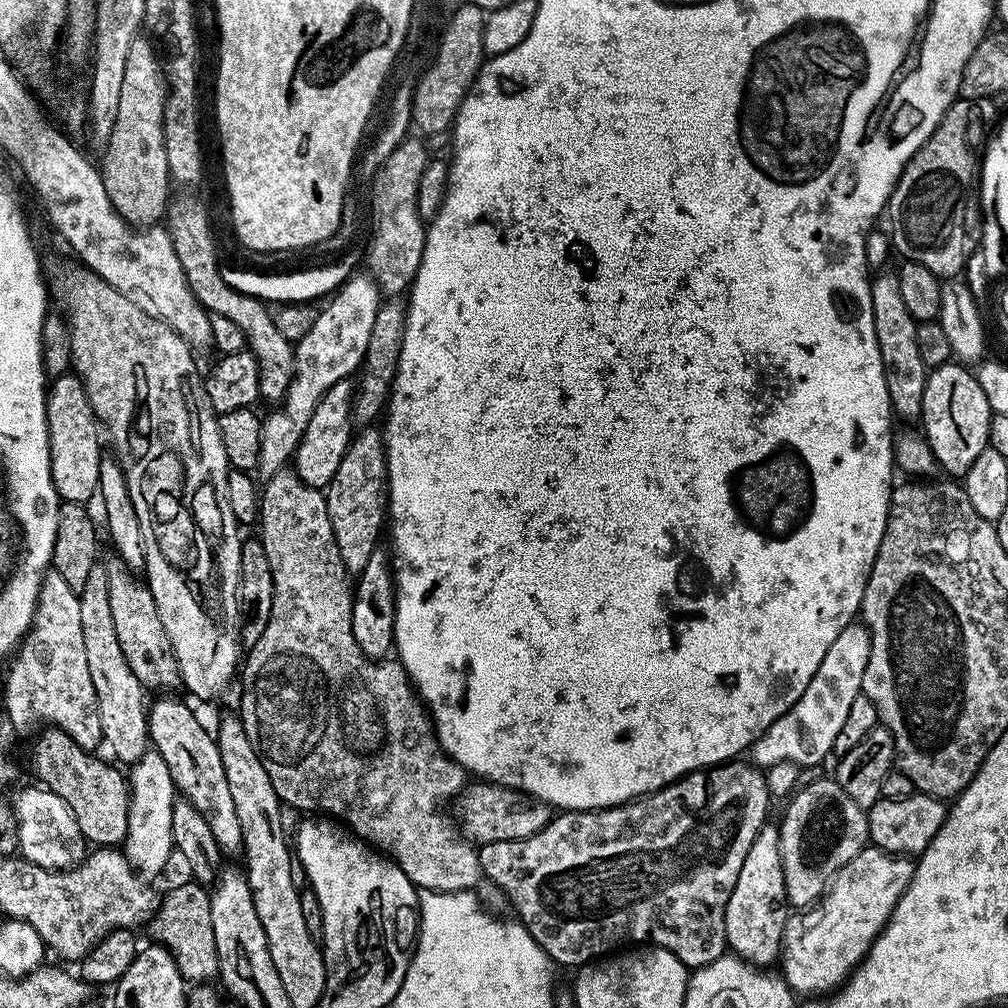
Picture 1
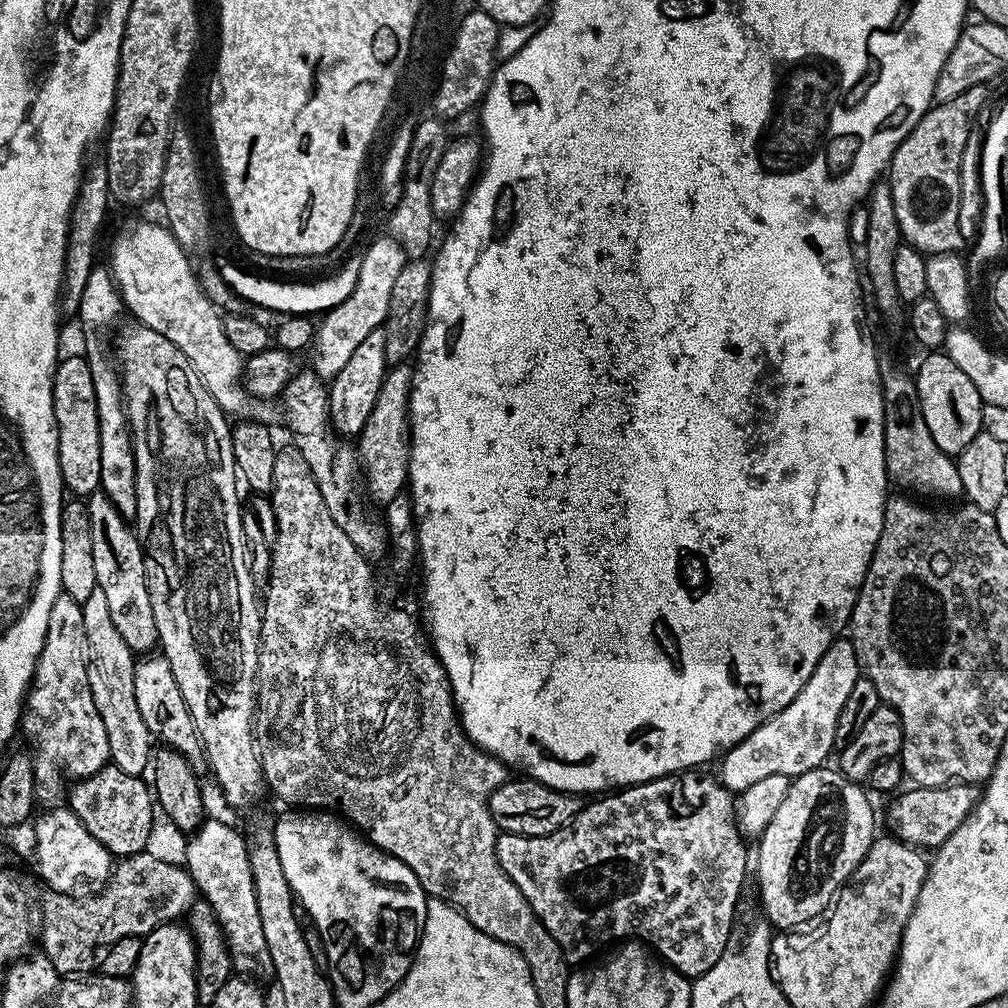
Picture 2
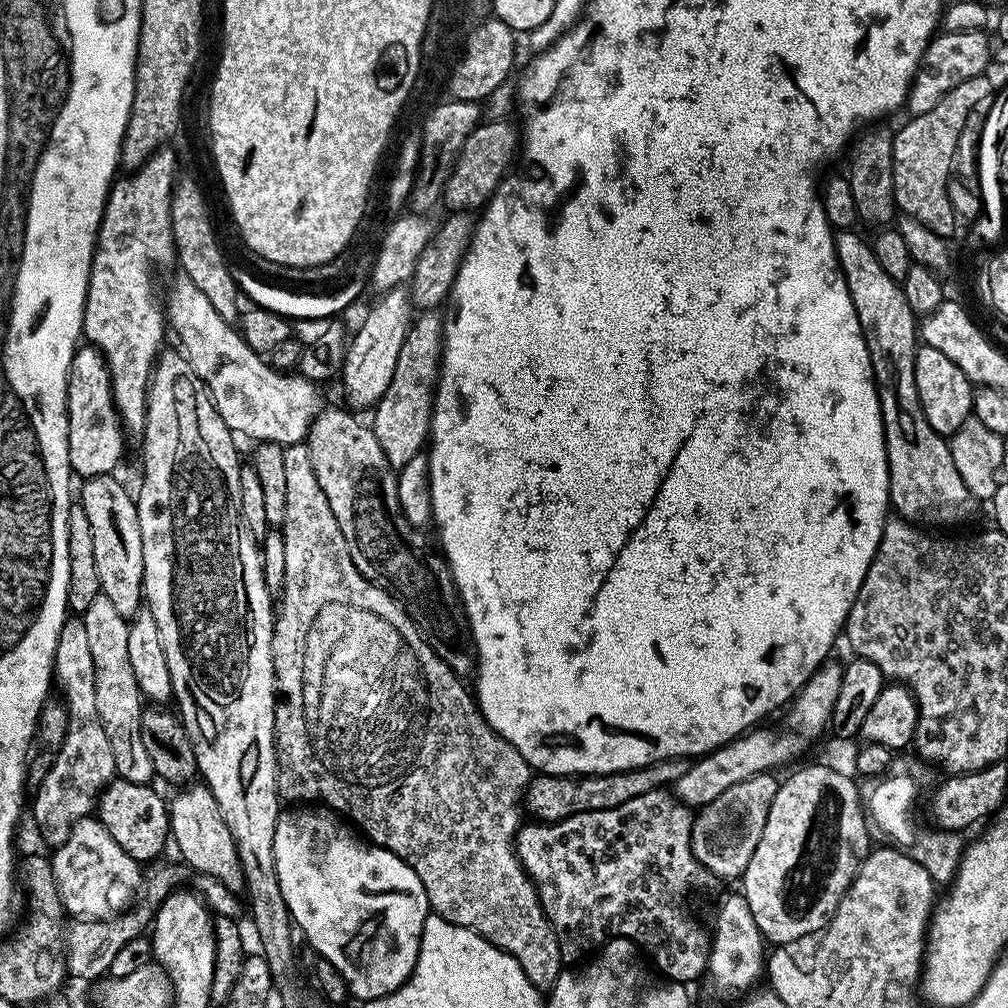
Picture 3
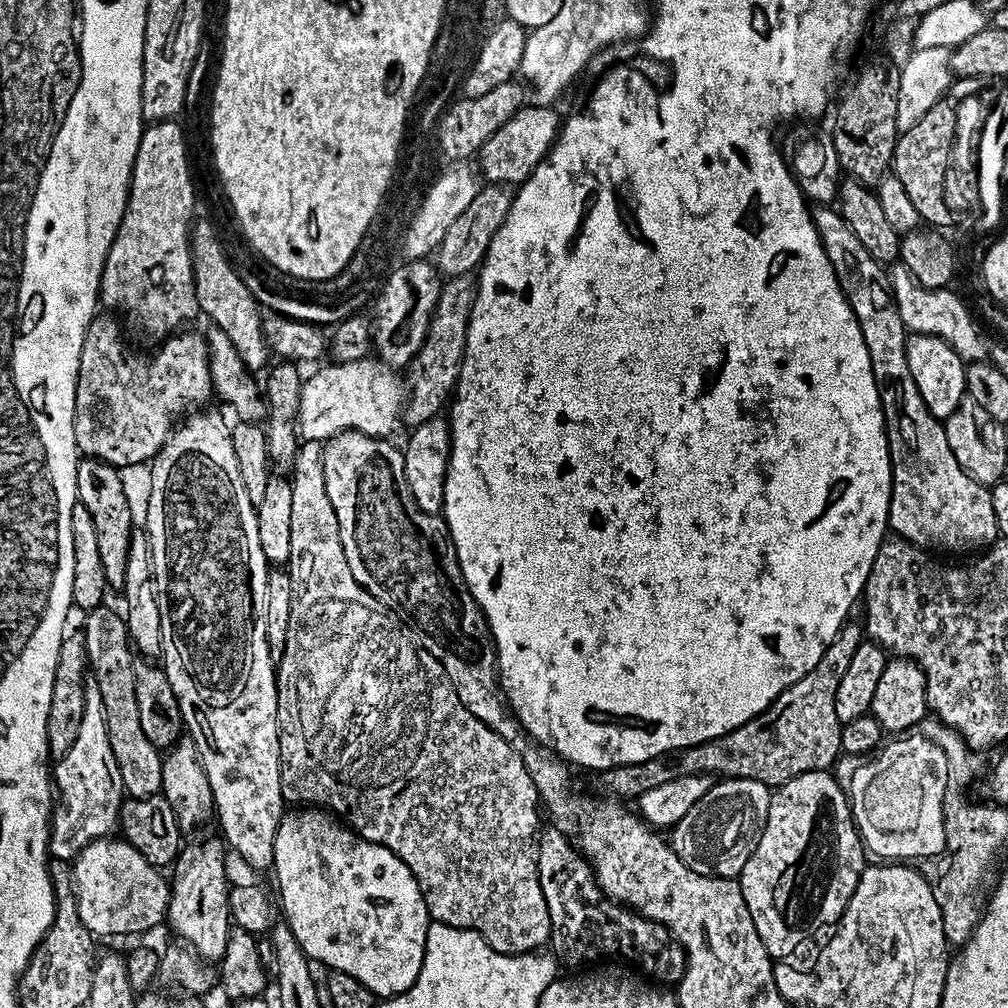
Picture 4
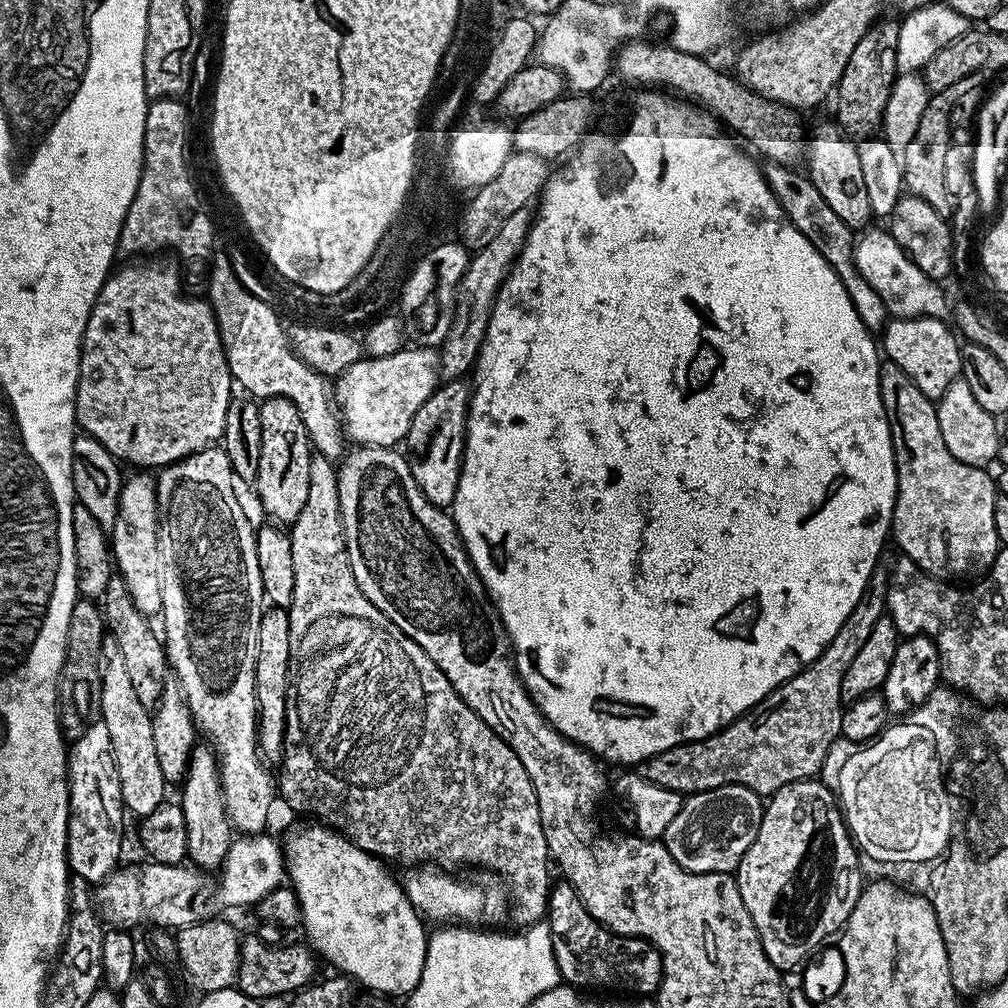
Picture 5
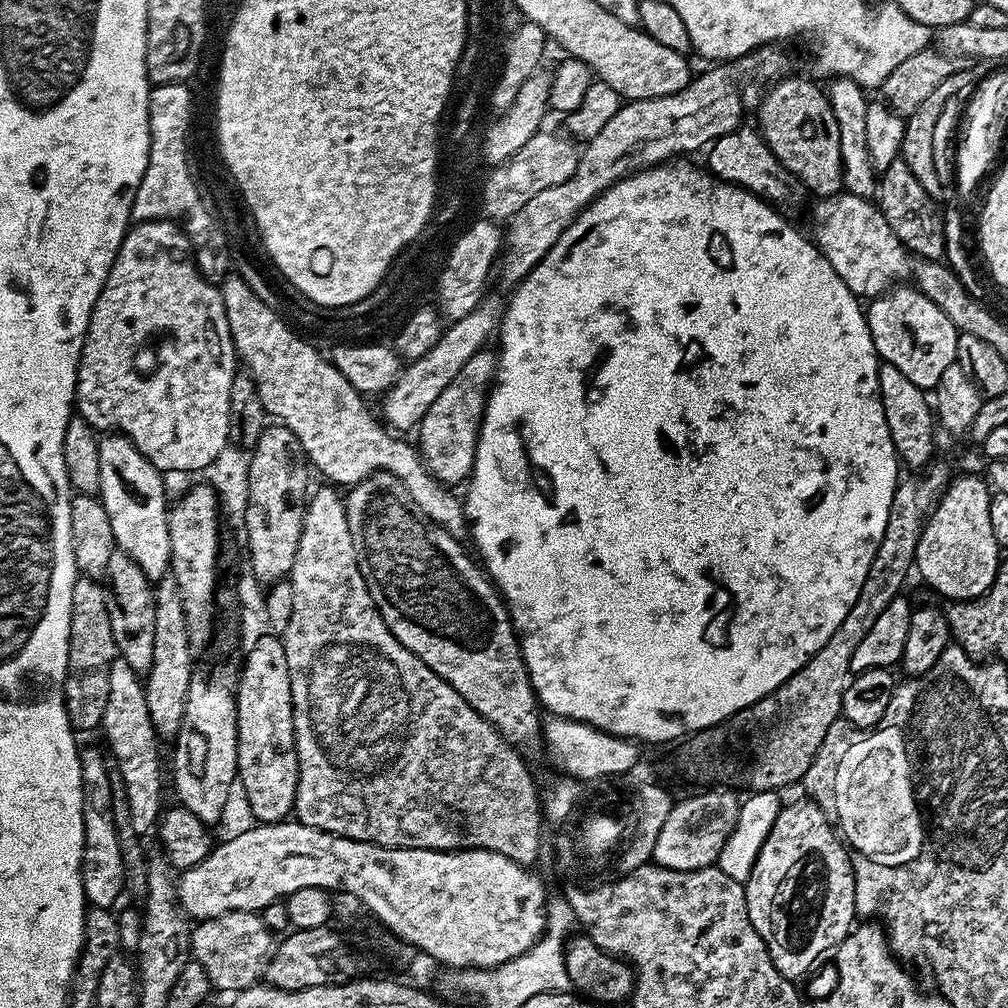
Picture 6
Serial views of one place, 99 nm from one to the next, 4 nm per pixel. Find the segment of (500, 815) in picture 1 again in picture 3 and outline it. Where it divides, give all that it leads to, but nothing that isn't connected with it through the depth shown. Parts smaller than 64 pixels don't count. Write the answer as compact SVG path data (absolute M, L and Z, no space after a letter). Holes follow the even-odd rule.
M684 758L659 760L641 768L631 768L625 772L611 772L601 776L546 776L533 775L524 790L522 808L533 821L541 824L557 824L574 814L586 814L590 810L614 810L630 798L650 794L650 790L667 789L686 774L689 761Z

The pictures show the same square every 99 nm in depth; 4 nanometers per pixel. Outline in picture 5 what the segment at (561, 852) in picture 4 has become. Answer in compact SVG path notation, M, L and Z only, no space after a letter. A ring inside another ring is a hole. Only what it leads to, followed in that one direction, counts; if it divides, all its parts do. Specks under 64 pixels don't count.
M567 882L553 883L548 894L546 922L552 928L552 949L559 979L580 990L596 990L599 984L628 980L629 993L651 997L664 977L664 958L653 944L637 936L618 936L590 915L580 895Z

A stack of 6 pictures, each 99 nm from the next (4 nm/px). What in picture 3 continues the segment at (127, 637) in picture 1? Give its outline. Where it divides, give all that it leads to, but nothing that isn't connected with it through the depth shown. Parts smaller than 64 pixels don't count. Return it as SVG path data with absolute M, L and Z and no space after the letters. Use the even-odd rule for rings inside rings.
M115 475L89 476L78 488L78 502L90 518L94 533L94 562L98 565L101 593L110 598L118 614L135 617L141 611L144 599L144 559L142 558L142 530L138 526L138 510L133 493L128 493L116 481Z

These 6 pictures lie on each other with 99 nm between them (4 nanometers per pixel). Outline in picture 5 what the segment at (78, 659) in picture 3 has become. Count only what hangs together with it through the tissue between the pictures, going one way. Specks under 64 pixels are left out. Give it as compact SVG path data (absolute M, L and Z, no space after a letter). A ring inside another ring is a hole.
M92 722L84 733L71 741L68 753L68 867L73 877L86 878L89 886L95 886L115 872L121 863L120 851L124 848L124 816L126 809L122 798L122 786L118 782L118 766L112 757L110 730L102 722Z

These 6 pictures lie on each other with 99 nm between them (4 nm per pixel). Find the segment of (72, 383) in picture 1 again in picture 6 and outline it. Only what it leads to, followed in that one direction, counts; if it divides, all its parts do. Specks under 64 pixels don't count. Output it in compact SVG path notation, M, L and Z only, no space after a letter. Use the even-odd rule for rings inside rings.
M141 220L129 227L124 233L124 240L112 263L110 274L106 278L104 288L98 294L98 302L94 302L94 310L90 314L88 333L84 339L84 349L80 355L80 365L76 371L75 411L92 428L104 434L125 436L142 455L161 473L196 472L203 473L204 468L214 462L222 449L230 444L228 427L230 426L230 384L238 371L236 347L230 334L230 326L226 322L226 306L222 306L222 294L219 287L205 280L196 269L196 257L192 243L183 231L176 229L171 220Z

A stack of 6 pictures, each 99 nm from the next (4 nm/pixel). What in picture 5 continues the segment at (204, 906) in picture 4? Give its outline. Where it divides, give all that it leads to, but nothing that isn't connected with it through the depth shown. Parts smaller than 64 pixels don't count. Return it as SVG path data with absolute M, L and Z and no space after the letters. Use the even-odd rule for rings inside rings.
M211 747L193 748L192 757L188 762L188 772L184 776L180 790L178 803L186 818L187 859L201 870L219 869L232 845L234 829L224 805L224 795L220 785L220 765Z

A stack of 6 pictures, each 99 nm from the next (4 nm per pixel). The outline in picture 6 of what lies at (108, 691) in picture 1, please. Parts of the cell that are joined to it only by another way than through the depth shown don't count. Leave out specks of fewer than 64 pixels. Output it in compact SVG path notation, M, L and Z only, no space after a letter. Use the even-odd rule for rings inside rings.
M119 658L110 666L110 699L106 702L106 714L102 733L108 739L107 751L111 759L120 760L120 776L124 779L124 792L128 795L128 812L132 815L132 828L136 832L148 832L157 827L160 808L160 748L154 726L150 722L150 710L146 710L146 694L141 677L130 665Z

